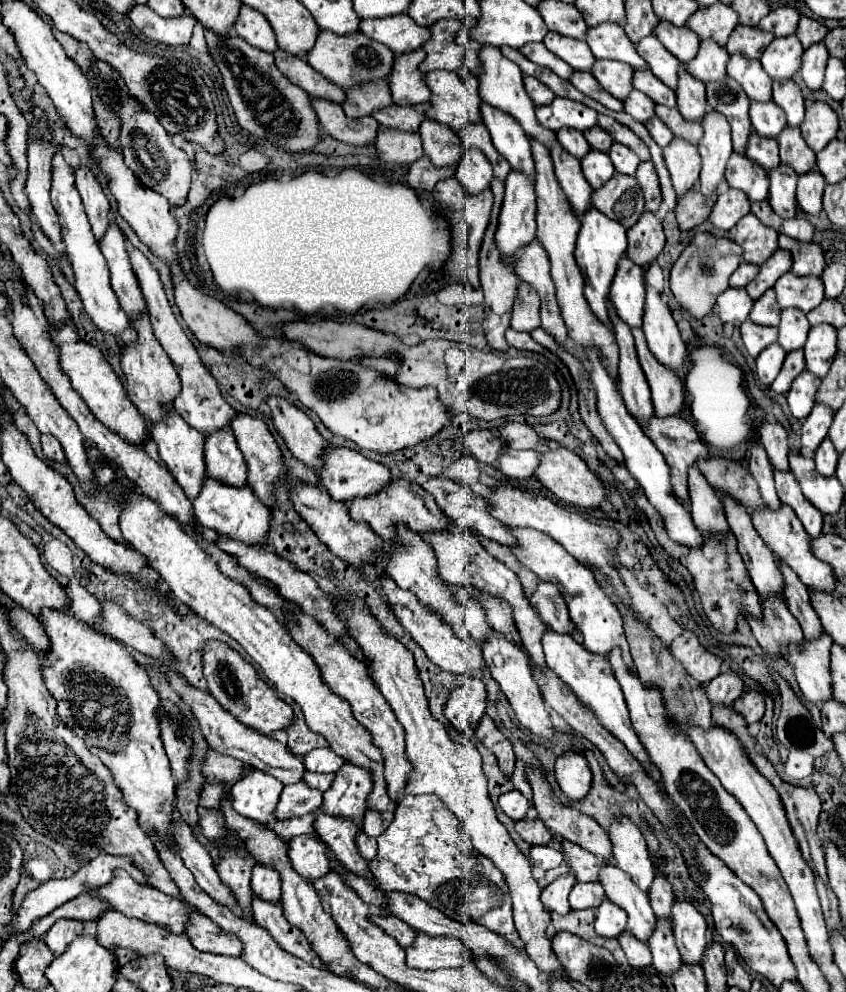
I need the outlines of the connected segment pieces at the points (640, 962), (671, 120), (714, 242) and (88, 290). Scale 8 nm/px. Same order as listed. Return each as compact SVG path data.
M622 933L618 937L624 953L626 953L626 959L632 967L648 967L652 963L652 955L650 955L650 949L648 945L640 943L632 933Z
M656 105L656 115L666 123L666 127L674 133L674 137L686 139L694 147L698 147L700 137L702 137L702 127L698 123L686 121L676 109L668 109L664 105Z
M698 233L690 245L682 251L670 271L670 289L680 309L694 319L704 319L716 303L716 295L728 289L730 275L738 269L742 261L740 247L724 237L714 237L708 233Z
M62 147L56 149L56 155L52 157L52 205L58 211L60 217L60 227L62 227L62 239L66 245L66 255L72 263L74 275L76 275L76 291L84 303L86 313L90 315L90 319L94 321L94 325L102 331L102 333L110 333L116 337L118 343L122 345L132 345L138 339L136 329L132 329L128 315L124 313L124 309L120 307L120 301L116 299L116 293L110 287L110 275L108 275L108 265L106 259L92 235L92 227L88 223L88 217L84 213L82 207L82 199L80 193L74 187L74 169L72 165L66 163L64 155L62 155Z

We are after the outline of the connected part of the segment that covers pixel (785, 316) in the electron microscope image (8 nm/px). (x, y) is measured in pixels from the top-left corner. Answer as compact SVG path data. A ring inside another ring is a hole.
M784 309L780 313L780 325L778 325L778 343L780 347L790 353L796 349L802 349L808 335L808 319L802 311L796 309Z

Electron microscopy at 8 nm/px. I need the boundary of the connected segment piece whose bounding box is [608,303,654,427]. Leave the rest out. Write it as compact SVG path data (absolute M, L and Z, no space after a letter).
M612 303L608 305L612 313L612 323L616 331L616 343L620 347L620 363L618 363L618 383L624 397L624 403L630 415L638 421L640 427L648 427L648 421L654 417L652 403L650 403L650 387L642 373L642 367L636 357L634 337L628 325L614 313Z

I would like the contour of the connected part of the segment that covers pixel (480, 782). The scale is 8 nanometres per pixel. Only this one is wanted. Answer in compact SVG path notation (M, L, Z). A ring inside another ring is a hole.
M362 601L344 603L344 607L336 605L336 611L342 619L348 621L348 631L358 641L364 657L372 661L372 679L378 685L384 699L396 713L396 719L406 731L406 755L414 767L416 777L406 785L406 793L432 793L442 799L448 811L452 811L460 823L468 829L474 847L488 857L506 877L506 885L510 889L512 905L514 905L514 923L520 939L526 943L526 953L532 957L536 967L544 975L566 975L560 965L556 953L552 951L550 937L546 935L546 925L550 923L550 913L544 909L540 901L540 887L532 877L530 861L520 853L516 843L510 839L504 825L496 819L494 807L488 799L486 777L482 773L482 759L474 745L456 745L450 741L446 727L436 721L428 709L428 701L424 695L422 681L418 677L418 669L414 665L412 653L398 643L394 637L384 635L378 621L366 611Z

